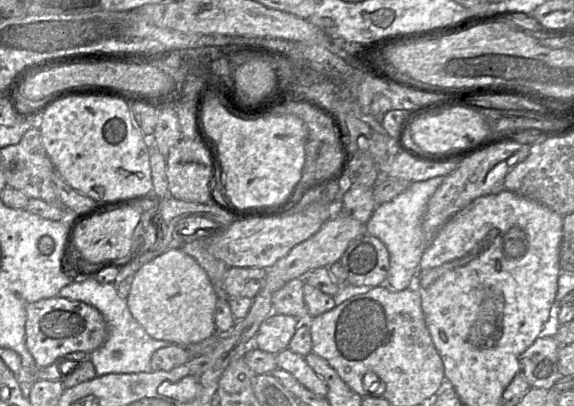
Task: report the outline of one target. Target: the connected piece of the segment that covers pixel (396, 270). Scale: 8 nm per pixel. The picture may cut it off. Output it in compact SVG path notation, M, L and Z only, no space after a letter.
M437 176L424 181L411 182L392 200L376 206L366 223L366 233L380 239L389 252L389 270L384 284L379 286L385 286L393 292L400 292L408 288L418 290L416 275L419 275L420 280L420 260L428 247L423 232L423 216L429 199L443 183L444 178L445 176Z

